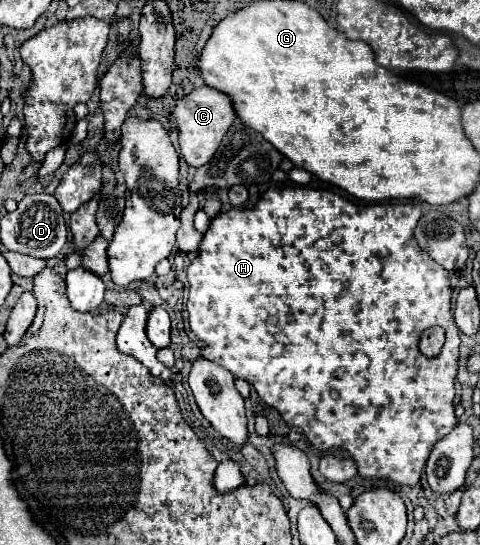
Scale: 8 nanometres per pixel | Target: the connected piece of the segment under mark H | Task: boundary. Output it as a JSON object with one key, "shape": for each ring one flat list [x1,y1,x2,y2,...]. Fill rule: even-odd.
{"shape":[[273,186,251,209,229,209,211,219,209,229,199,245,199,255,187,267,189,281,189,325,191,331,207,343,203,355,221,367,227,367,235,377,251,383,259,397,275,407,289,427,301,429,309,443,317,449,345,447,359,467,361,477,387,477,395,483,417,485,427,463,429,451,437,439,443,439,457,425,453,397,455,397,455,375,459,357,459,331,451,317,451,283,447,271,437,265,413,237,413,229,421,217,419,203,367,203,355,205,337,193,311,189,309,186],[439,325,445,329,447,341,435,359,427,359,419,353,419,337,427,327]]}

